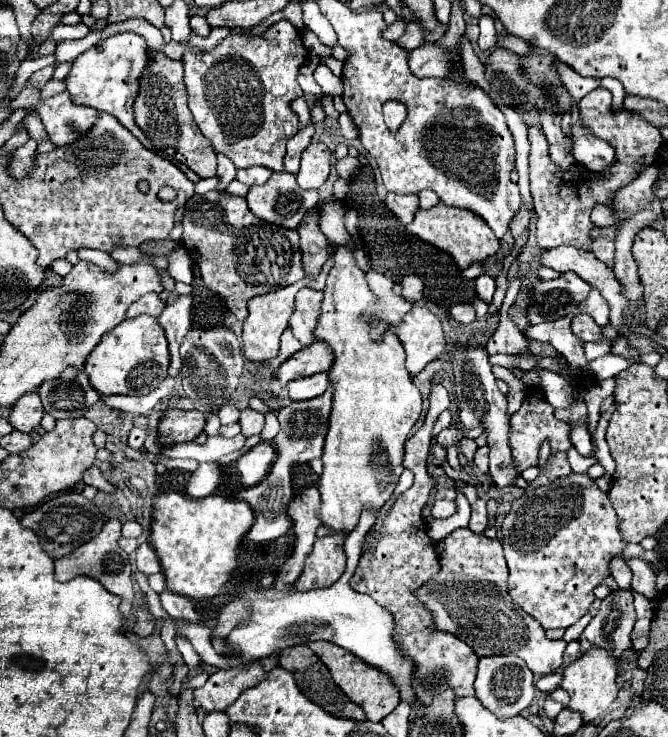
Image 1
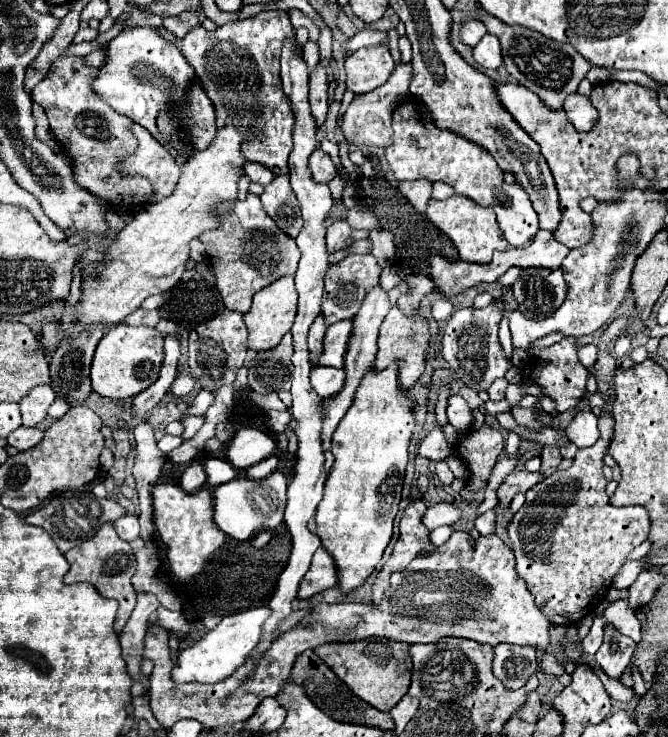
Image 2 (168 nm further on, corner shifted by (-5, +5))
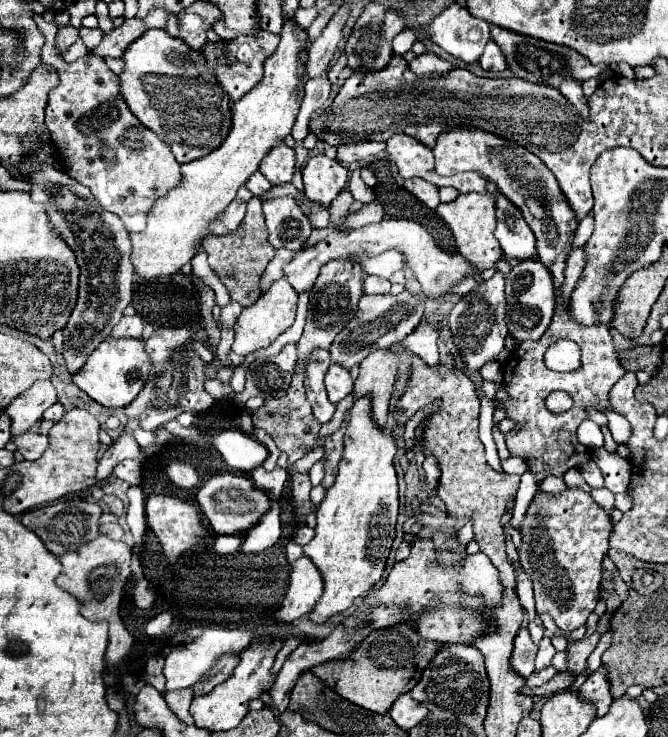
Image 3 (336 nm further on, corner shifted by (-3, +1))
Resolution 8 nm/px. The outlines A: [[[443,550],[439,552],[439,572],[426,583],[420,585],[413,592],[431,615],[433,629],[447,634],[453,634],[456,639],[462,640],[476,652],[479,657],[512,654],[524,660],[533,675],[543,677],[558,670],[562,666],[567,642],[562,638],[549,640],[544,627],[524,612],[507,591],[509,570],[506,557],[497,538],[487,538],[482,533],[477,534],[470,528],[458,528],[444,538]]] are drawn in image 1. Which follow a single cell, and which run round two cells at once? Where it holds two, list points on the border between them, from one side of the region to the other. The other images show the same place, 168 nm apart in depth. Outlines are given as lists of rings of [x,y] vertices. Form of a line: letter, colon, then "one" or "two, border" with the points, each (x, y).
A: one

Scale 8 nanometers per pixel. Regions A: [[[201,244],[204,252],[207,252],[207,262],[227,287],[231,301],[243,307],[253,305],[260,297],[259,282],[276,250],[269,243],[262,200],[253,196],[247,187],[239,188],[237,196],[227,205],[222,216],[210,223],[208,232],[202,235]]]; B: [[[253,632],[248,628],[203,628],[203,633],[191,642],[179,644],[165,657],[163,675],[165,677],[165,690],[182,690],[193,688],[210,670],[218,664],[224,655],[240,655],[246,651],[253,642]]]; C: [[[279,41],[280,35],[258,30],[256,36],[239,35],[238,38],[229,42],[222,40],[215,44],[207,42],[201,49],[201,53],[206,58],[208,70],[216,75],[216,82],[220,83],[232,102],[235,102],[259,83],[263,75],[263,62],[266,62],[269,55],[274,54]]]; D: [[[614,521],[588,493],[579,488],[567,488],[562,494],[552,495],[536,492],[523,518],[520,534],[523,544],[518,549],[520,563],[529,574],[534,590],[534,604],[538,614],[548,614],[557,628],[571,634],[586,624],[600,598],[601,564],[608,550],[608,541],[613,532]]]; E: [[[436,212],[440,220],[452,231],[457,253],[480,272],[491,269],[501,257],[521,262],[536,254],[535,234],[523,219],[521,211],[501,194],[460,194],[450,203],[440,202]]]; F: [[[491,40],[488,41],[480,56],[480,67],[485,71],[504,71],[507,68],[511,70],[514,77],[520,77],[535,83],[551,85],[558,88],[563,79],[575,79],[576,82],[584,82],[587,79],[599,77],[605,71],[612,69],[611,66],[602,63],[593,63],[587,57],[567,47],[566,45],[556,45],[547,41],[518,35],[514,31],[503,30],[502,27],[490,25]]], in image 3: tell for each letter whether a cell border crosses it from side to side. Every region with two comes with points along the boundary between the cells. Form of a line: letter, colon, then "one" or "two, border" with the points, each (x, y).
A: two, border (253, 197), (246, 203), (243, 218), (233, 232), (207, 236), (202, 239)
B: one
C: one
D: one
E: two, border (496, 195), (494, 199), (495, 237), (504, 256)
F: two, border (491, 40), (500, 49), (508, 67)

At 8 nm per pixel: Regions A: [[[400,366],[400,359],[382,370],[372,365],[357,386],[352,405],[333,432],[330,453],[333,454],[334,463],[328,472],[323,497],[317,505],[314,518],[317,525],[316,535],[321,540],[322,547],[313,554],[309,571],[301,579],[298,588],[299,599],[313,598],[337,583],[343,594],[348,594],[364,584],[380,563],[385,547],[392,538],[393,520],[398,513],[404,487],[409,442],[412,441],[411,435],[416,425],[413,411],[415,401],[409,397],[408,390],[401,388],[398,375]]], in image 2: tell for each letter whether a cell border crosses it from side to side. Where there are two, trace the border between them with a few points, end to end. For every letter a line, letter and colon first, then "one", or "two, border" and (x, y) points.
A: two, border (322, 547), (332, 556), (337, 569), (338, 582)

